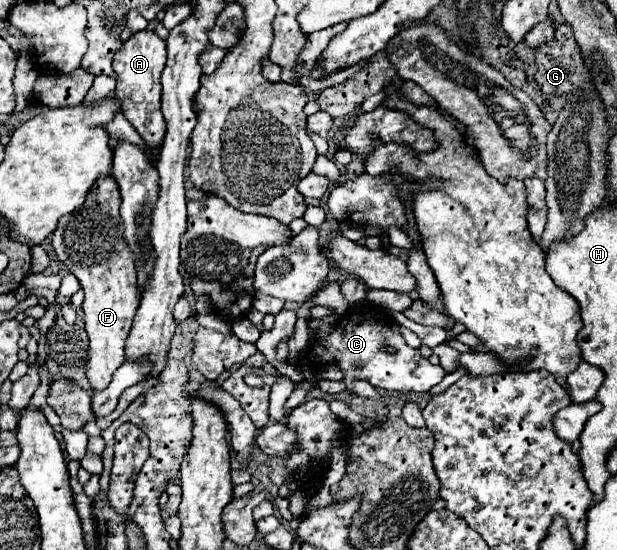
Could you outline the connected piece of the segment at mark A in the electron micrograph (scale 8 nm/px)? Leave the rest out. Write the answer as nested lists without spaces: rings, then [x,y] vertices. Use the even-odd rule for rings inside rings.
[[[137,31],[137,35],[123,41],[121,49],[113,59],[113,69],[117,73],[117,89],[115,95],[121,99],[123,115],[133,123],[139,135],[145,139],[149,147],[159,147],[165,135],[165,119],[161,113],[161,71],[165,67],[167,51],[165,41],[157,37],[153,31]]]

